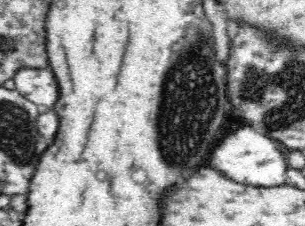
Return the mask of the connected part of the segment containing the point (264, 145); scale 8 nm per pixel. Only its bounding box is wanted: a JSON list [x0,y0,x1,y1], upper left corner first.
[210,124,288,186]

